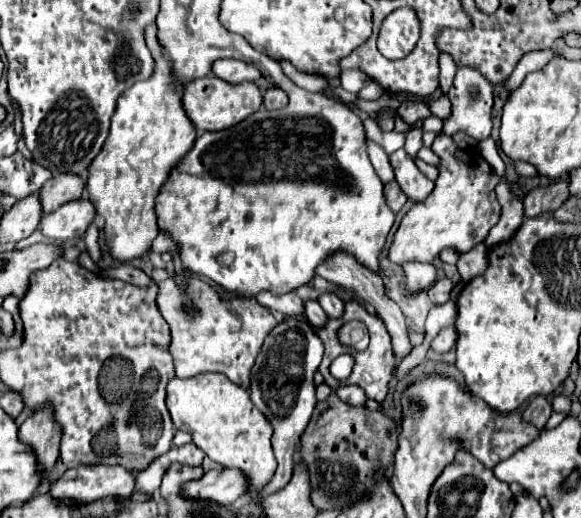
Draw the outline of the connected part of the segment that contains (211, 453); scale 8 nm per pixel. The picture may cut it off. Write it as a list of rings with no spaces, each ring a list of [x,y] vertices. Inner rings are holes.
[[[199,373],[189,379],[171,379],[167,403],[175,429],[191,433],[193,443],[219,465],[245,471],[251,481],[249,493],[255,499],[265,481],[269,483],[269,477],[273,477],[277,461],[271,449],[273,429],[263,413],[251,403],[247,391],[221,373]]]

